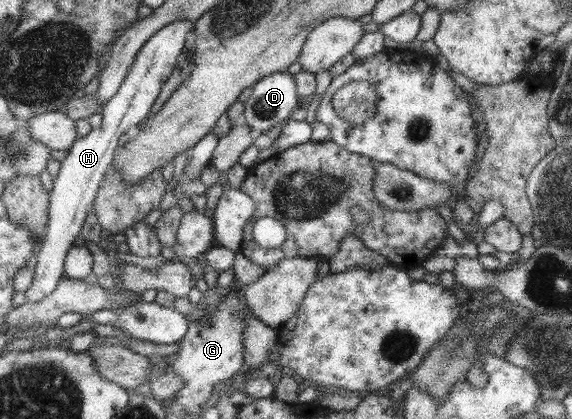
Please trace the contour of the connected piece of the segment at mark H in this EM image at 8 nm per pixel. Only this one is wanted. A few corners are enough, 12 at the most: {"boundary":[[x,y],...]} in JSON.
{"boundary":[[163,26],[135,56],[101,126],[67,150],[53,181],[29,302],[64,260],[113,165],[157,100],[194,30]]}

